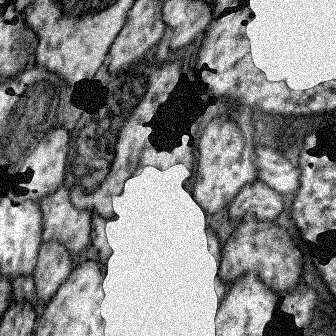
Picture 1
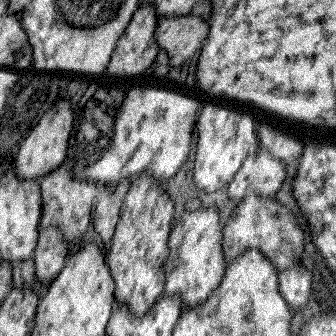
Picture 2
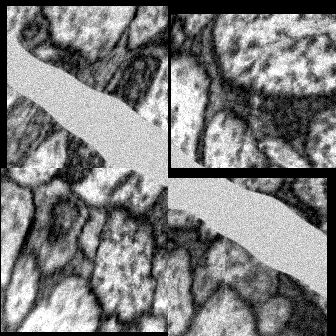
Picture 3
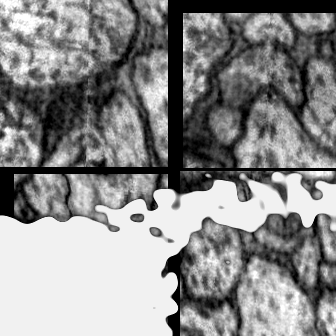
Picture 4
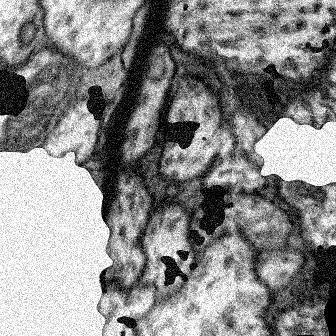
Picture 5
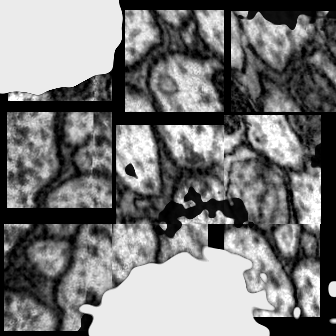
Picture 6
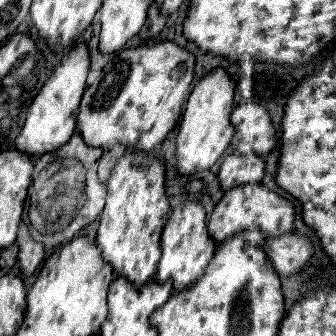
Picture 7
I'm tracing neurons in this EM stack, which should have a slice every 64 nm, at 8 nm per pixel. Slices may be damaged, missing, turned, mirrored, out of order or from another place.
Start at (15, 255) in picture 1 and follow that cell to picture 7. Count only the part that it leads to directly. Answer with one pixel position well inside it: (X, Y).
(8, 177)

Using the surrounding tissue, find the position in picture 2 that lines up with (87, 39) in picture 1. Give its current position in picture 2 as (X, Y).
(84, 58)

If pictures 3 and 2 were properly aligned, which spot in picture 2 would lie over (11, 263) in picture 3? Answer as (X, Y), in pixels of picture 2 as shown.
(29, 231)

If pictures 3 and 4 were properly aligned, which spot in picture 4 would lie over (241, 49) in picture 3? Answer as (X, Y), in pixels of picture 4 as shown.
(105, 48)

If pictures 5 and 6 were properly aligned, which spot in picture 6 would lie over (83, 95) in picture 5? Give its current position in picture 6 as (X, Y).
(281, 100)

